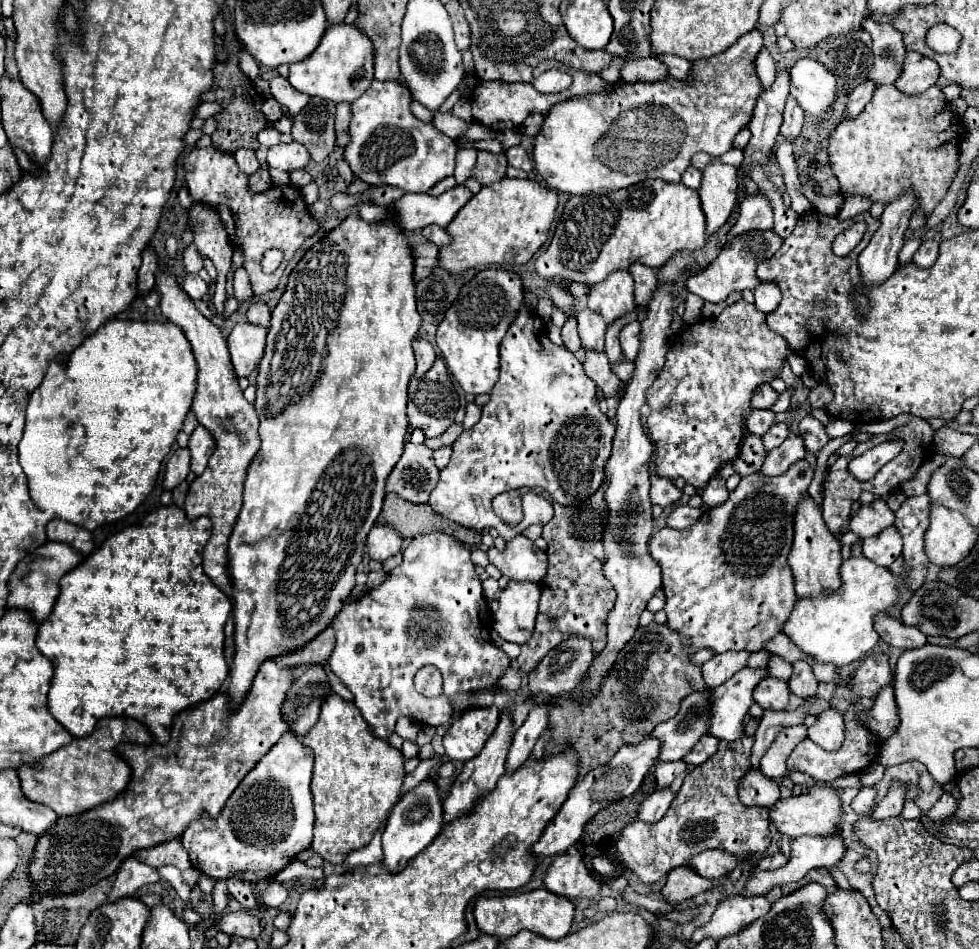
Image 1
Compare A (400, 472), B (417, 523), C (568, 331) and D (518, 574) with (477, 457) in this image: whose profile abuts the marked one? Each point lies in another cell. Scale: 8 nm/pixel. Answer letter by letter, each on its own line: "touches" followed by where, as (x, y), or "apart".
A: touches (434, 487)
B: touches (451, 520)
C: touches (568, 349)
D: touches (513, 538)

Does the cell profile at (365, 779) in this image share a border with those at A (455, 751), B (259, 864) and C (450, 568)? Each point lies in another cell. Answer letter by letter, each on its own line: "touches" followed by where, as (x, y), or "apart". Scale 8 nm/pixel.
A: apart
B: touches (310, 787)
C: touches (367, 721)

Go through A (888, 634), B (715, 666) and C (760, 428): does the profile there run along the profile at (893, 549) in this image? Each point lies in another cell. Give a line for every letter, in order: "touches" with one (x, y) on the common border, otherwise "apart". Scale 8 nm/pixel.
A: apart
B: apart
C: apart

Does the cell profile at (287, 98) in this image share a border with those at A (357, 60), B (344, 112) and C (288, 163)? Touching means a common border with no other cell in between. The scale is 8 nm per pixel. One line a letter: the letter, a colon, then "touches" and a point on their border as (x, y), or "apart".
A: touches (296, 89)
B: apart
C: apart

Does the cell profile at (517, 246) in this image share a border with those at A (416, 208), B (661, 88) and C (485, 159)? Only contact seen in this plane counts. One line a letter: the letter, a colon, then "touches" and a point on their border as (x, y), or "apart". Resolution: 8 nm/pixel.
A: touches (459, 210)
B: touches (550, 188)
C: touches (498, 181)

